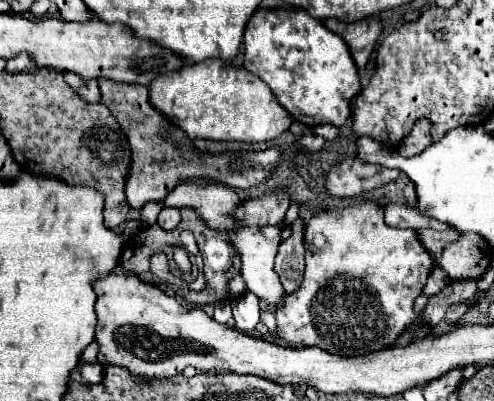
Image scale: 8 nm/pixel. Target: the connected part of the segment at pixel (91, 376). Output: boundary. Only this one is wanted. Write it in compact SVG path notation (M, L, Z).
M86 363L82 365L82 377L86 383L100 383L104 367L100 363Z

